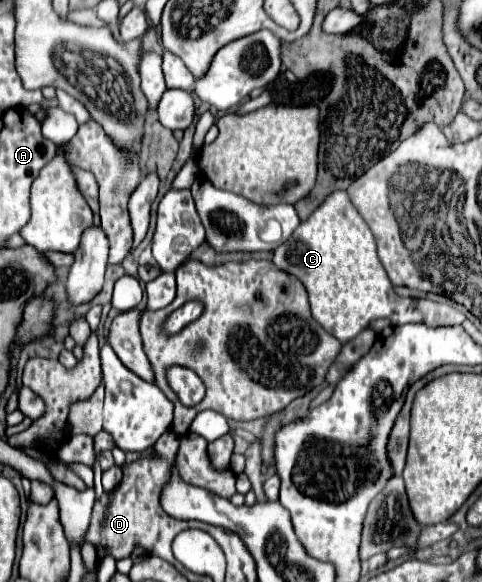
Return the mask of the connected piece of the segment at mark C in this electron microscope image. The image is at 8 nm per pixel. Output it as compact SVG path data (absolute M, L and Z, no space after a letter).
M336 191L312 217L300 223L288 241L278 245L272 261L306 285L314 319L340 343L346 343L326 377L330 385L336 385L374 345L378 333L366 329L368 323L382 317L392 319L392 313L396 313L396 293L378 259L370 227L352 205L348 193Z

